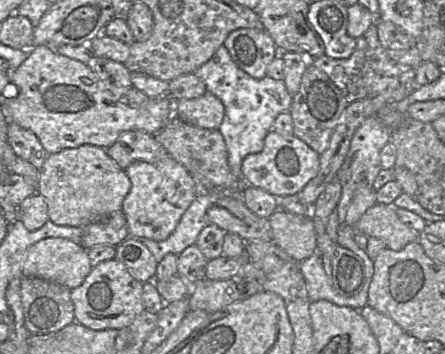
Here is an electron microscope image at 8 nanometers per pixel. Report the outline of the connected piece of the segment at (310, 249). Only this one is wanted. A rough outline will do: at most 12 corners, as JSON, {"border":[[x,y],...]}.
{"border":[[278,208],[274,243],[296,262],[317,252],[311,216]]}

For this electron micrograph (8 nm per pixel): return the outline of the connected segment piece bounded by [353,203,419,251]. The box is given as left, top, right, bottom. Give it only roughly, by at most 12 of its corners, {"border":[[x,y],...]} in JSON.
{"border":[[394,204],[368,208],[355,232],[383,240],[402,250],[418,240]]}

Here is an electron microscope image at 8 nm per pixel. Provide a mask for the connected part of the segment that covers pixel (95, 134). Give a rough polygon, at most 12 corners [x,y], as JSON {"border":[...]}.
{"border":[[35,46],[9,79],[8,123],[48,154],[157,134],[168,96],[138,108],[90,66]]}

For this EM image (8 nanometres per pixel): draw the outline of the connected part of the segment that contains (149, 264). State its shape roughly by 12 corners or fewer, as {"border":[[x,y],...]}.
{"border":[[134,237],[116,246],[115,259],[138,281],[154,281],[159,262]]}

